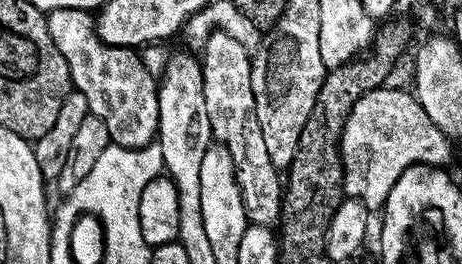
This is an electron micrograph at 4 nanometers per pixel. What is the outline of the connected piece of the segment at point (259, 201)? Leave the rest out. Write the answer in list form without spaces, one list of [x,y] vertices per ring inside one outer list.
[[[222,30],[208,35],[201,50],[202,91],[204,104],[208,107],[208,124],[212,124],[214,133],[213,141],[228,148],[232,156],[234,175],[244,200],[247,223],[273,227],[282,217],[284,182],[268,157],[264,132],[260,132],[260,120],[256,120],[256,100],[252,96],[251,55],[245,47]]]

